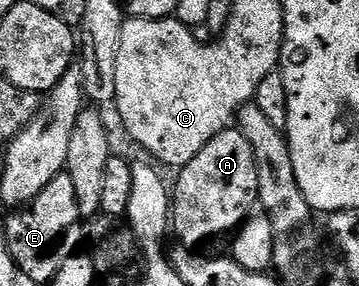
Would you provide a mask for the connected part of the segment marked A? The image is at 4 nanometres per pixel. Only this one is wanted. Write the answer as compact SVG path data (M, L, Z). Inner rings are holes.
M238 129L219 131L203 149L184 167L179 168L176 188L170 191L170 231L180 238L179 242L189 249L200 249L203 243L219 235L235 232L247 218L248 210L256 195L256 158L250 143Z

